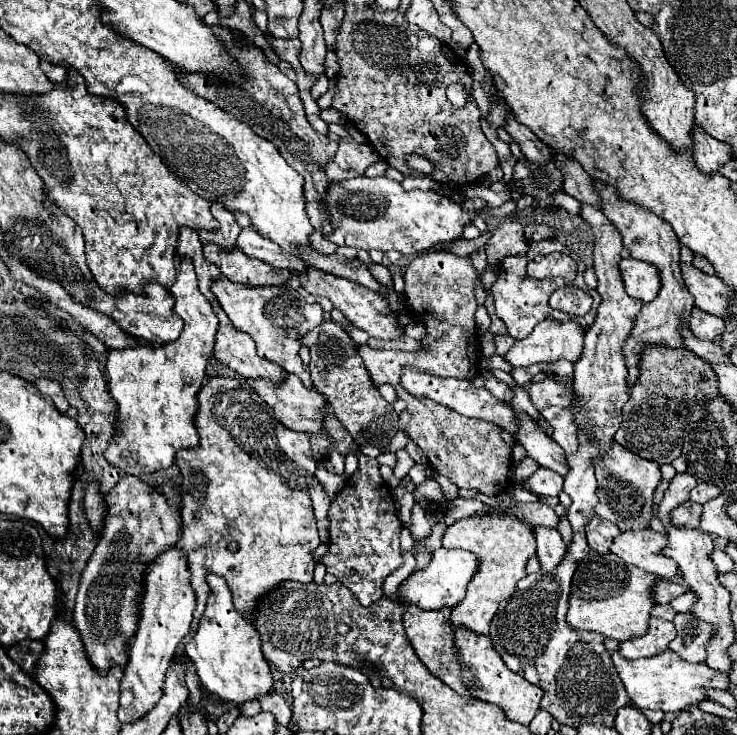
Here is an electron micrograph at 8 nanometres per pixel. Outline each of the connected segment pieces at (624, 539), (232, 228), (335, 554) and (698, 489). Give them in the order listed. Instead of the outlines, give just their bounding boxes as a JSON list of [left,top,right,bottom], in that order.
[[611,528,677,580],[199,204,243,250],[321,456,403,606],[691,484,721,504]]

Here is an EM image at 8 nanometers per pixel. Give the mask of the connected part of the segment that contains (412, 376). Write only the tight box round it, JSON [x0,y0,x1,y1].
[401,366,515,436]

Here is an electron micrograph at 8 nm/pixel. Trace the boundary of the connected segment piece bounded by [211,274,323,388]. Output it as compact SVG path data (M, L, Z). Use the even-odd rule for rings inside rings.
M217 276L211 284L213 294L217 296L221 308L229 316L235 328L251 334L251 338L257 344L257 352L261 358L267 358L275 364L279 364L285 372L301 376L301 382L305 386L313 386L309 372L305 364L299 358L301 338L309 334L315 326L323 322L323 308L319 304L309 304L301 298L297 290L291 290L289 286L247 286L247 284L233 284L233 280L227 280L225 276ZM289 326L289 328L285 328ZM295 326L295 328L291 328Z

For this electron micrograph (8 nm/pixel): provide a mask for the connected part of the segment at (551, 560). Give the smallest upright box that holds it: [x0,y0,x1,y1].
[535,528,565,570]

